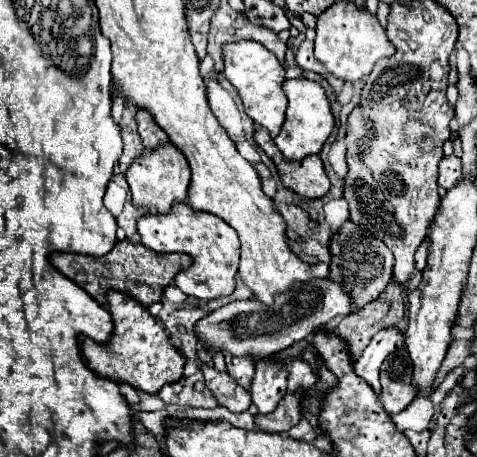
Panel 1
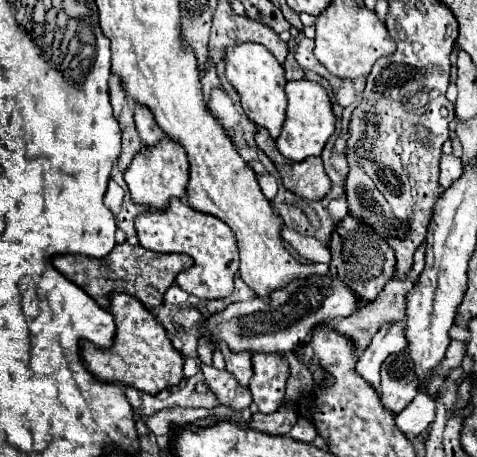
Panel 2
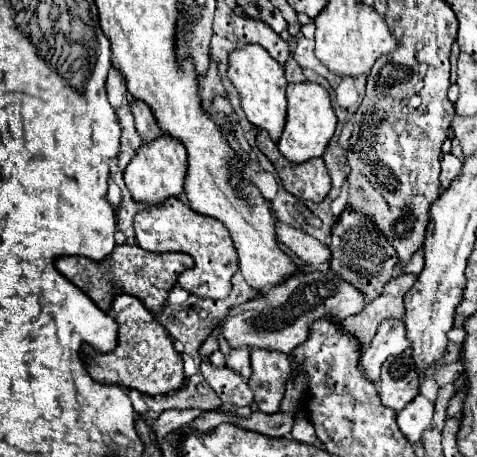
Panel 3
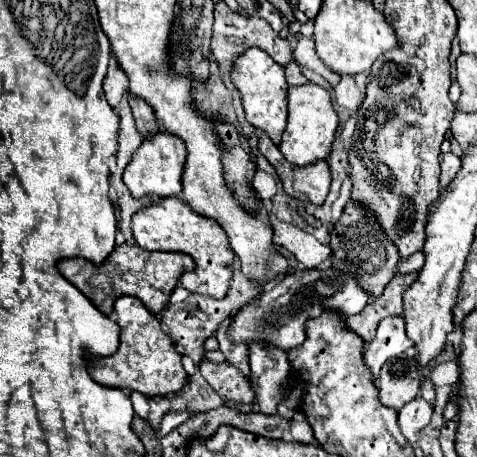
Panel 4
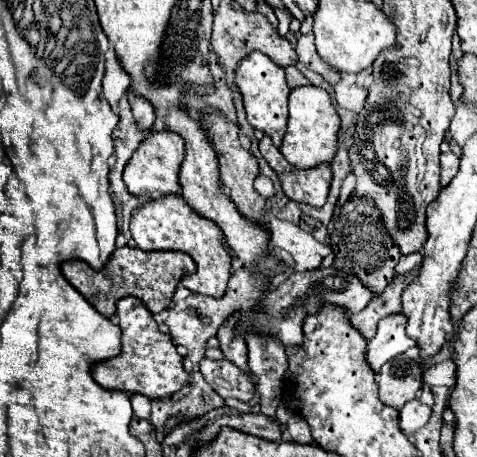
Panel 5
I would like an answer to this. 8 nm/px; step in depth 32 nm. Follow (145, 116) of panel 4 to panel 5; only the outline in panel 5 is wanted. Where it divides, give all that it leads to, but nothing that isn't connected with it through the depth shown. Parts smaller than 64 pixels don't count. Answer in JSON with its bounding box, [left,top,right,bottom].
[128,90,156,134]

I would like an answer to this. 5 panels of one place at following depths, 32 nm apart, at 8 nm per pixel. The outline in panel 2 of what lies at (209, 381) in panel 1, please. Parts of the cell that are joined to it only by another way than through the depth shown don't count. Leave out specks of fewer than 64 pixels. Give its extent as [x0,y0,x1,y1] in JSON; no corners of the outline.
[202,364,252,410]

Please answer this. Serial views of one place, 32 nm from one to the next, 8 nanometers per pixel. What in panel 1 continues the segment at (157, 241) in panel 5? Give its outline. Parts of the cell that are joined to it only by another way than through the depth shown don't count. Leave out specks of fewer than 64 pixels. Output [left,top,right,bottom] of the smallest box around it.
[138,204,240,300]

